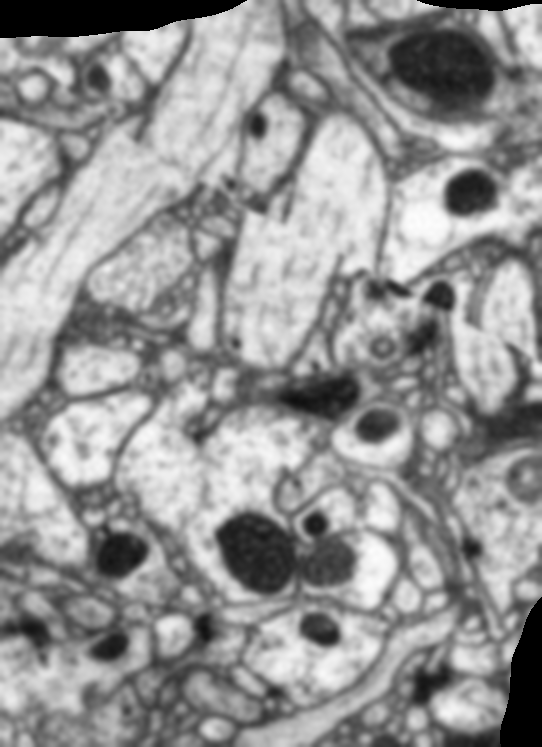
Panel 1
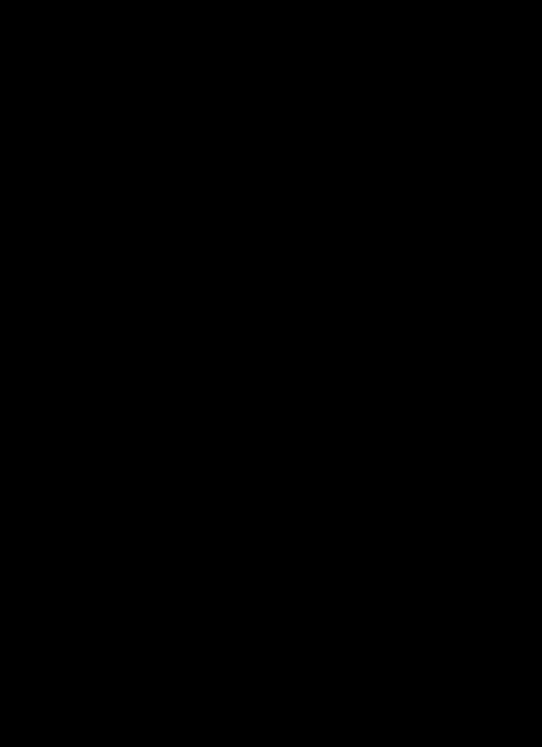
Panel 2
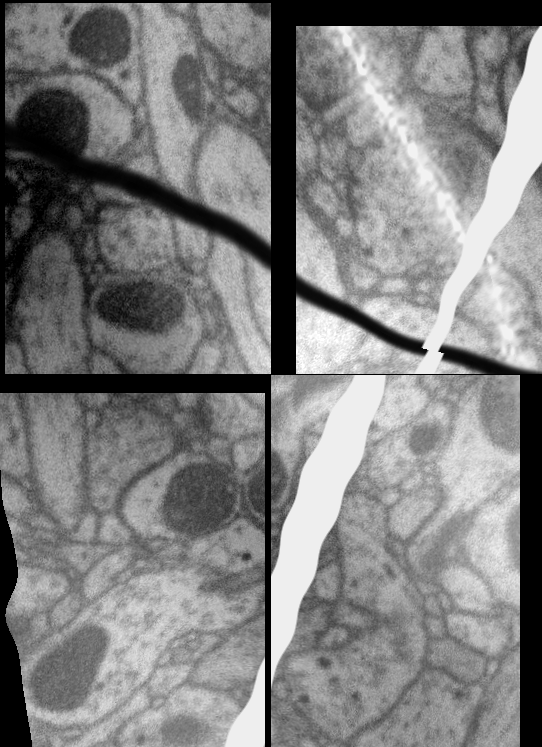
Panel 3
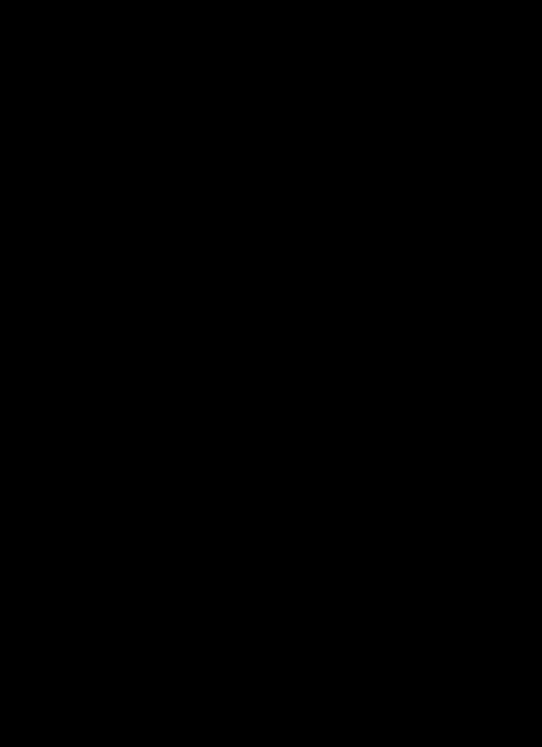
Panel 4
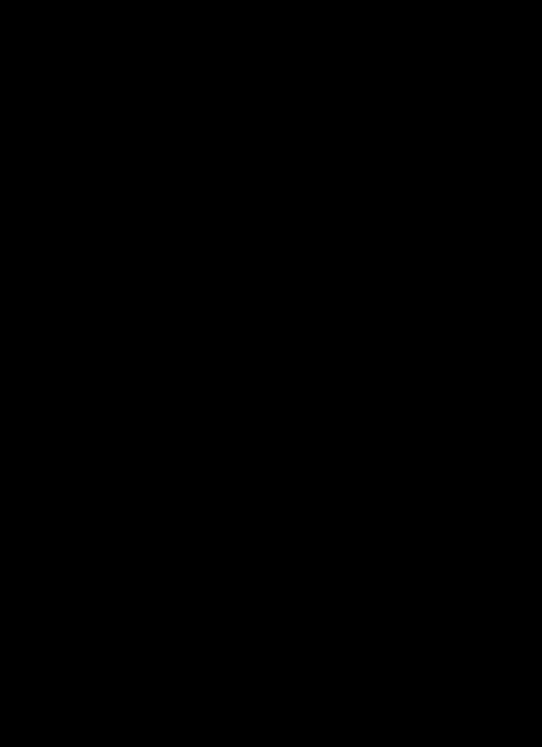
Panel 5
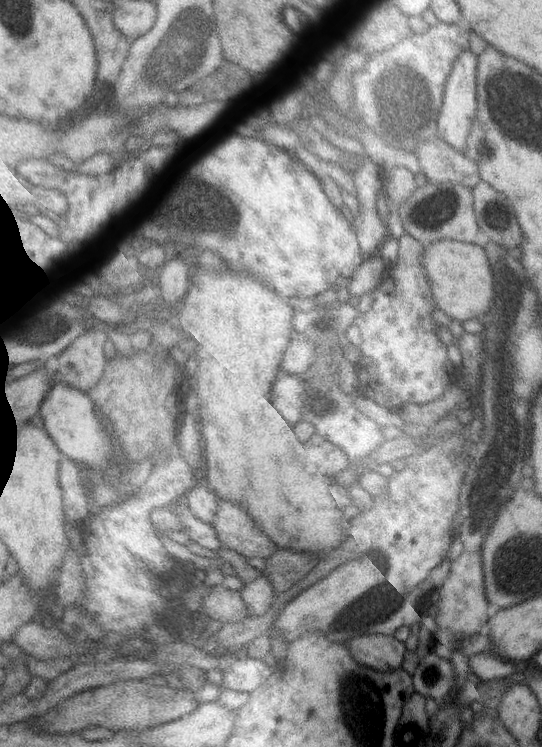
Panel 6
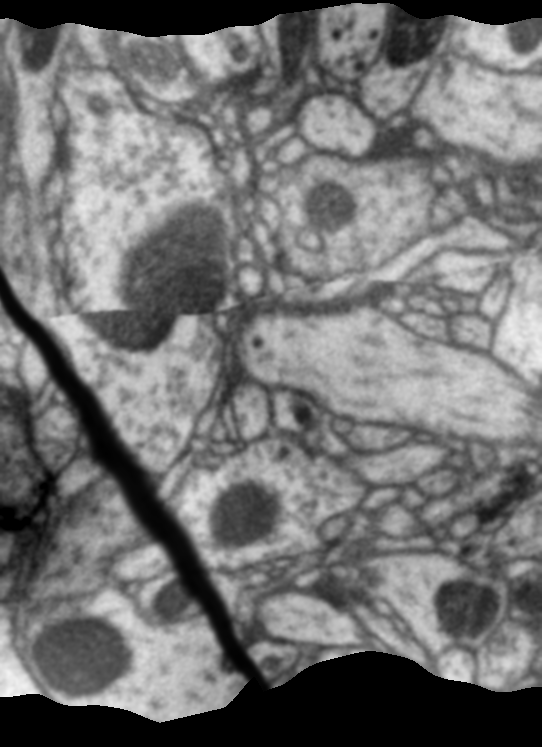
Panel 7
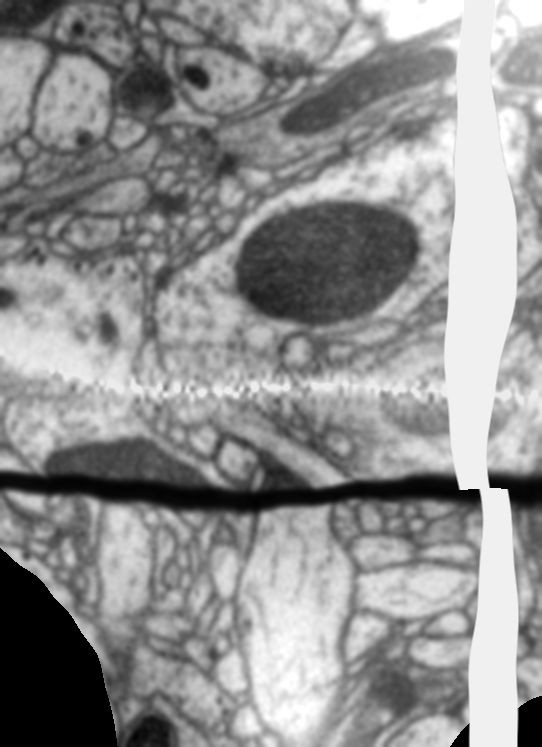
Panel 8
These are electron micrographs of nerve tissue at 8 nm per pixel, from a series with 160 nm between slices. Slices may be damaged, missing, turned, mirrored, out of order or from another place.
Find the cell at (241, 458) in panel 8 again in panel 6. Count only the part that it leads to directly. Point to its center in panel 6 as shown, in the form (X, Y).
(287, 392)

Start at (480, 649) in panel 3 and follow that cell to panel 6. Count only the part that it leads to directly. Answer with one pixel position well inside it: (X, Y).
(384, 653)

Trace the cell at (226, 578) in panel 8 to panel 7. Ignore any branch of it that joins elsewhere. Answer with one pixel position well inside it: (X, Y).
(404, 463)

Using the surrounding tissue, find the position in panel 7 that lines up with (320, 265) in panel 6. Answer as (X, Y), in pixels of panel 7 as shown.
(176, 420)

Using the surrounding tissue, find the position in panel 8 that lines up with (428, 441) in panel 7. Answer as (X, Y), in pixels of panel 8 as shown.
(243, 548)

